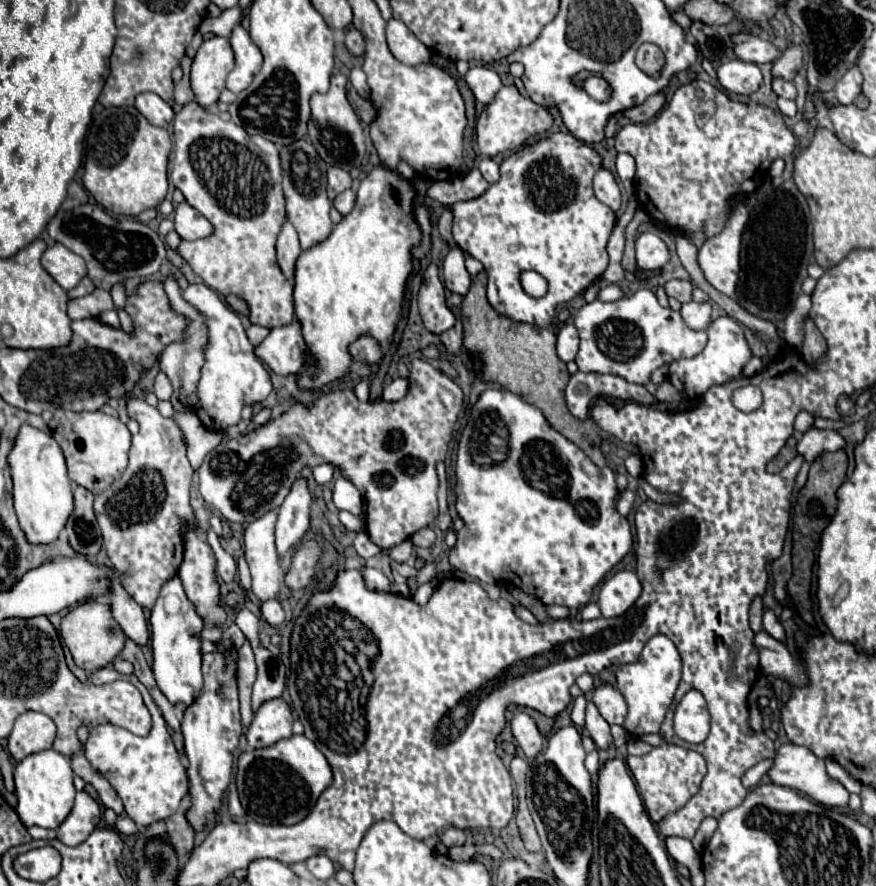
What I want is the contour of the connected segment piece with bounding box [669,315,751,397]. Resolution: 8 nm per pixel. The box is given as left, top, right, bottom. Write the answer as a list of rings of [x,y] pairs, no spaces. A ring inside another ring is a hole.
[[[723,315],[715,321],[711,321],[711,325],[707,327],[707,335],[709,335],[709,341],[699,355],[695,355],[691,359],[679,359],[669,365],[669,381],[673,383],[673,387],[679,393],[683,393],[687,397],[701,397],[711,385],[719,385],[719,383],[739,377],[743,365],[751,357],[751,349],[747,347],[743,329],[735,319]]]

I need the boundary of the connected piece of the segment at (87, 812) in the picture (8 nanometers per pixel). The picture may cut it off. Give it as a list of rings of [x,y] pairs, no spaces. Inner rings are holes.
[[[79,791],[67,819],[57,829],[57,839],[69,847],[83,843],[101,819],[101,807],[85,791]]]

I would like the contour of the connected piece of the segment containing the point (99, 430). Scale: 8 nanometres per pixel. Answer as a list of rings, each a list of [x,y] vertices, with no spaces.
[[[57,409],[53,413],[49,429],[65,453],[69,479],[77,485],[87,487],[95,495],[101,493],[103,489],[107,489],[107,485],[111,485],[111,481],[119,479],[123,469],[127,467],[131,433],[125,427],[125,423],[119,421],[119,417],[111,417],[103,411],[75,413],[75,411]]]

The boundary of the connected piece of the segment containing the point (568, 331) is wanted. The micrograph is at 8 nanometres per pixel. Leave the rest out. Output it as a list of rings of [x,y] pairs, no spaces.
[[[563,325],[557,333],[557,355],[561,361],[569,363],[575,359],[579,349],[579,335],[575,325]]]

